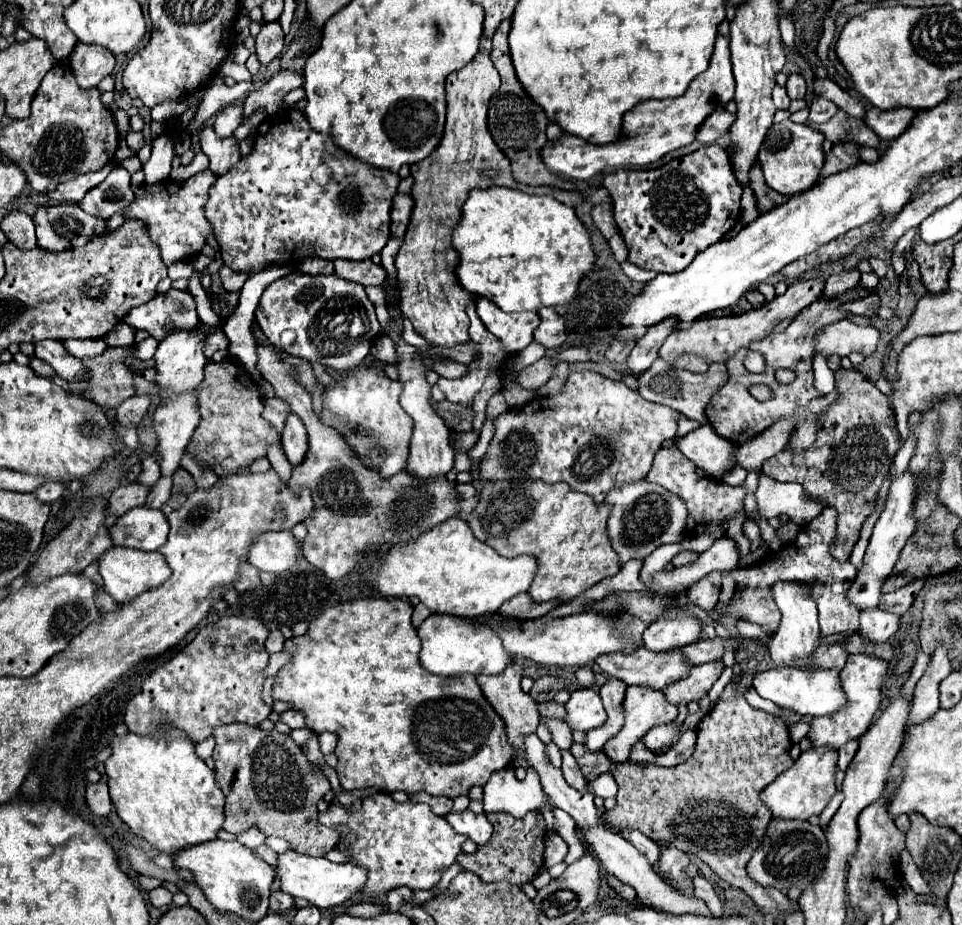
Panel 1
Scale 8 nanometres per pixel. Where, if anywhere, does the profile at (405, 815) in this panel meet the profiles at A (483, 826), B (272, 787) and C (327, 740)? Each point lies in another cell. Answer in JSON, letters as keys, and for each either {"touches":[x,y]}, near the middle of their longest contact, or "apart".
{"A":{"touches":[453,827]},"B":{"touches":[324,824]},"C":"apart"}

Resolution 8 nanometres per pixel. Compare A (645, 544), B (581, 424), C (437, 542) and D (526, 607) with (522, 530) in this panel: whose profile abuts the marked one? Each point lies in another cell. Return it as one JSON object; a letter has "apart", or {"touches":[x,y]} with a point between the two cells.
{"A":{"touches":[608,536]},"B":{"touches":[551,483]},"C":{"touches":[506,556]},"D":{"touches":[543,601]}}

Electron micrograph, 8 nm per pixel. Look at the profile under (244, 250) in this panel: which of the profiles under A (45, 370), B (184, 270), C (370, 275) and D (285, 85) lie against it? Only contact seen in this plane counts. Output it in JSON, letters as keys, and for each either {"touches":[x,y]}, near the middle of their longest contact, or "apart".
{"A":"apart","B":"apart","C":{"touches":[352,260]},"D":{"touches":[274,112]}}

